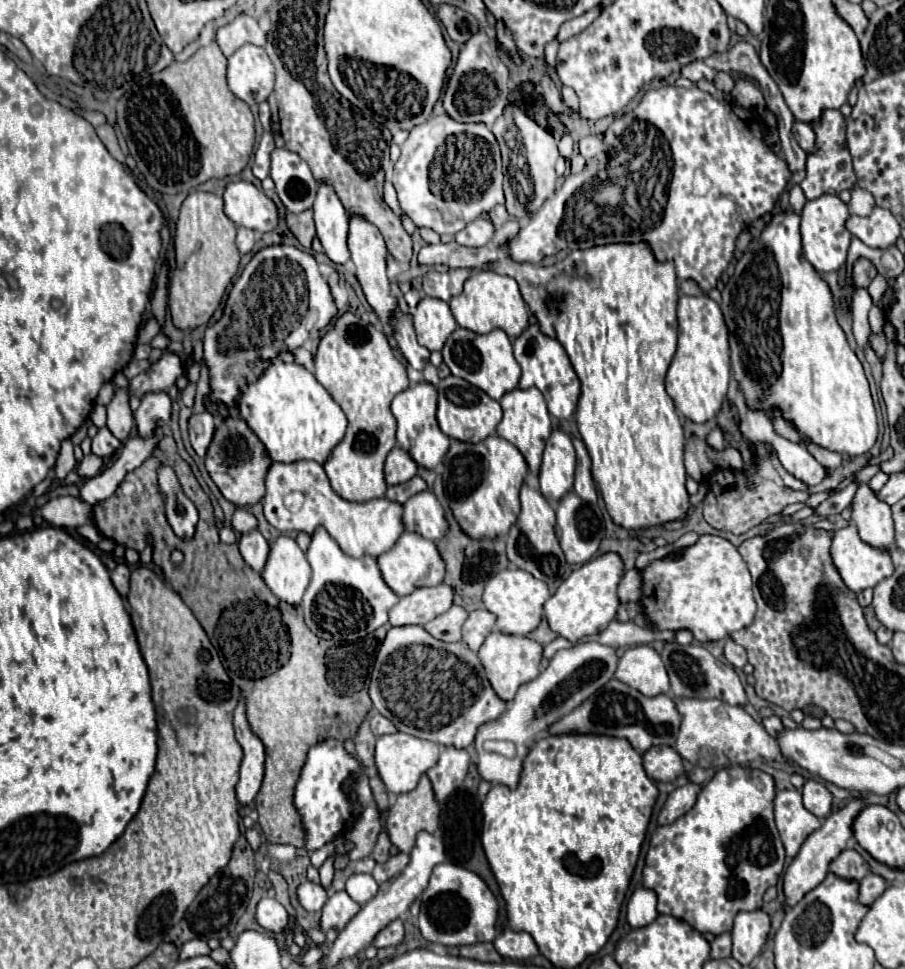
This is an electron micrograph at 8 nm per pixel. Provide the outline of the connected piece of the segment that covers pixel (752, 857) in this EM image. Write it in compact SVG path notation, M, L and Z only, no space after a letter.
M733 765L719 769L711 781L701 787L693 809L679 817L679 821L657 827L643 869L643 887L655 891L657 911L679 917L701 933L719 935L731 929L739 911L759 909L763 905L763 893L767 887L777 885L785 863L785 849L773 819L773 799L775 779L769 773Z

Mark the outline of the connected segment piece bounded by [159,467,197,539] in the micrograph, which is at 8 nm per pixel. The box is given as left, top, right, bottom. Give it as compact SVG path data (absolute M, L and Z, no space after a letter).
M171 467L159 469L159 485L165 495L165 515L175 535L183 539L191 539L197 525L197 509L193 501L183 493L175 471Z

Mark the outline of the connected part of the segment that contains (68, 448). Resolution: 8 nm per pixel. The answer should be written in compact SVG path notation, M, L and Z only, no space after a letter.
M67 439L67 441L63 441L63 445L61 445L61 451L59 451L59 457L57 457L57 461L55 461L53 473L55 473L57 479L63 481L63 479L67 477L67 473L75 469L75 465L77 465L77 461L75 461L75 457L73 457L73 443Z

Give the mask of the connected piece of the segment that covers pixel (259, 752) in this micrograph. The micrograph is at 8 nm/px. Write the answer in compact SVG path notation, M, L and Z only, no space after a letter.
M239 699L239 705L235 709L235 737L239 745L243 747L243 763L241 763L241 773L239 773L239 783L237 783L237 799L241 805L249 805L263 781L265 773L265 747L261 739L251 731L245 715L245 699Z

